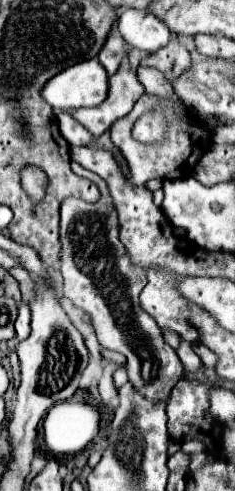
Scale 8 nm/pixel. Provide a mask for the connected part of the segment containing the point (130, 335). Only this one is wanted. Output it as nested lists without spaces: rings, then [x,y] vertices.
[[[73,163],[71,169],[91,179],[99,185],[101,199],[97,203],[87,203],[81,199],[63,199],[61,203],[61,275],[65,279],[63,293],[75,307],[87,311],[93,319],[97,339],[103,347],[119,351],[127,357],[127,373],[129,381],[139,389],[145,397],[159,401],[169,397],[175,383],[181,379],[183,365],[165,341],[153,319],[141,309],[139,293],[145,285],[145,269],[135,267],[127,249],[119,239],[119,221],[113,199],[109,195],[107,183],[83,169],[79,163]]]

